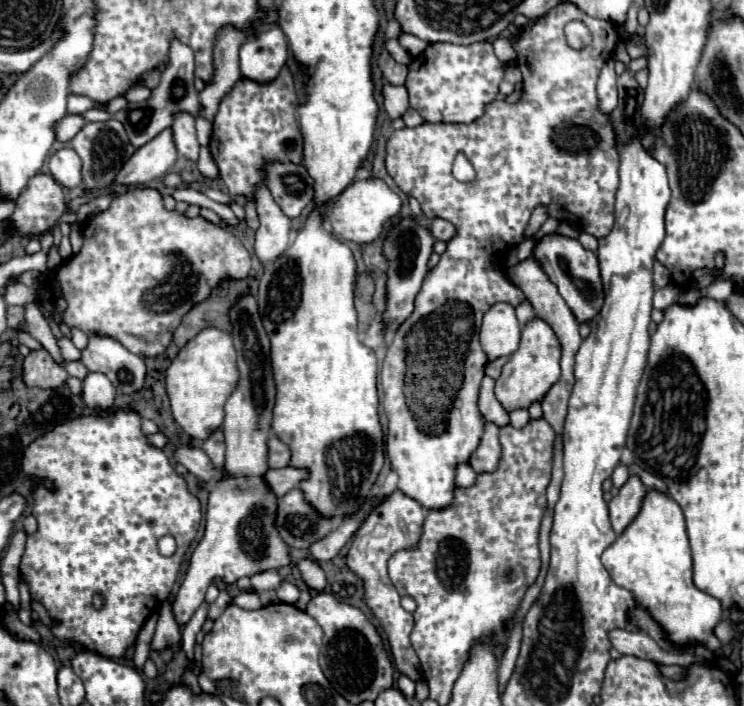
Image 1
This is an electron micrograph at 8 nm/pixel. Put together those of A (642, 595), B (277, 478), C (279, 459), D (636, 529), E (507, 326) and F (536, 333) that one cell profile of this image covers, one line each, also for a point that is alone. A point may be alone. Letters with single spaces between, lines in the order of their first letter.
A D
B
C
E
F

